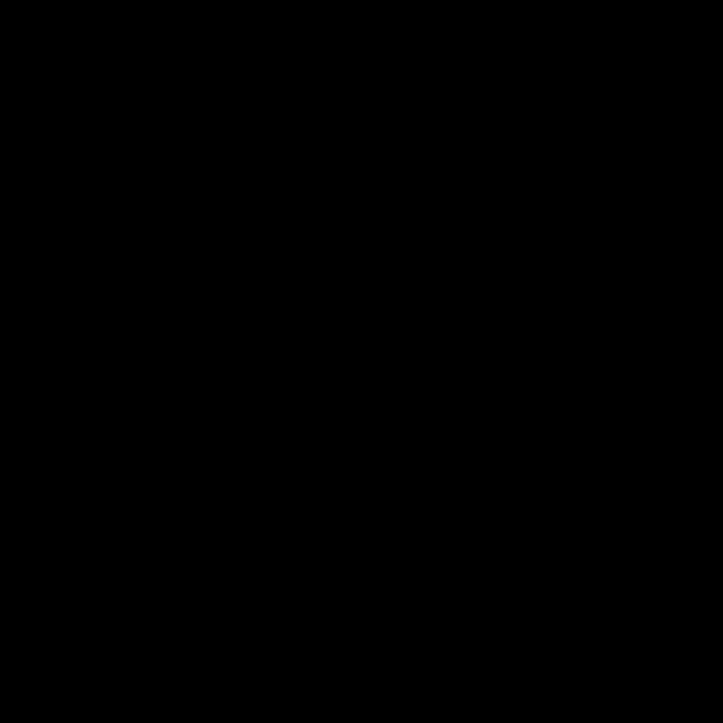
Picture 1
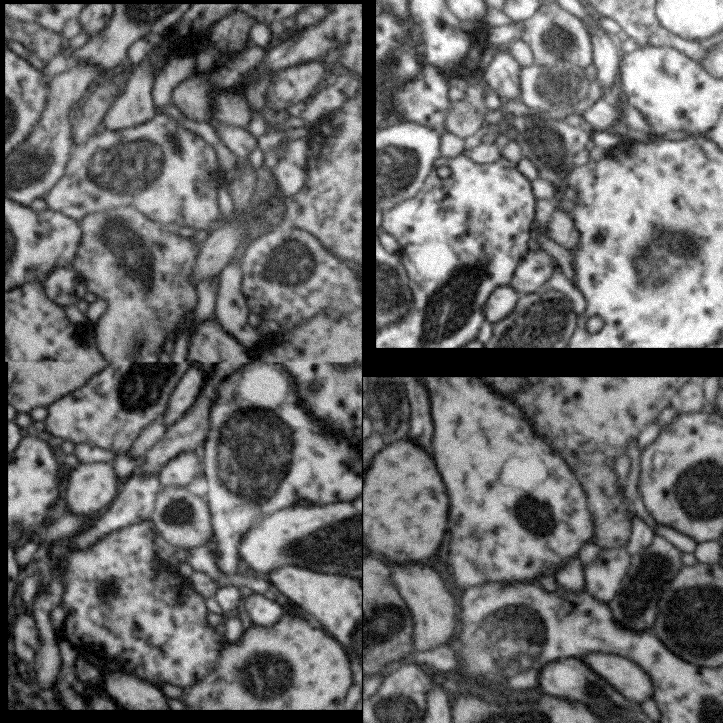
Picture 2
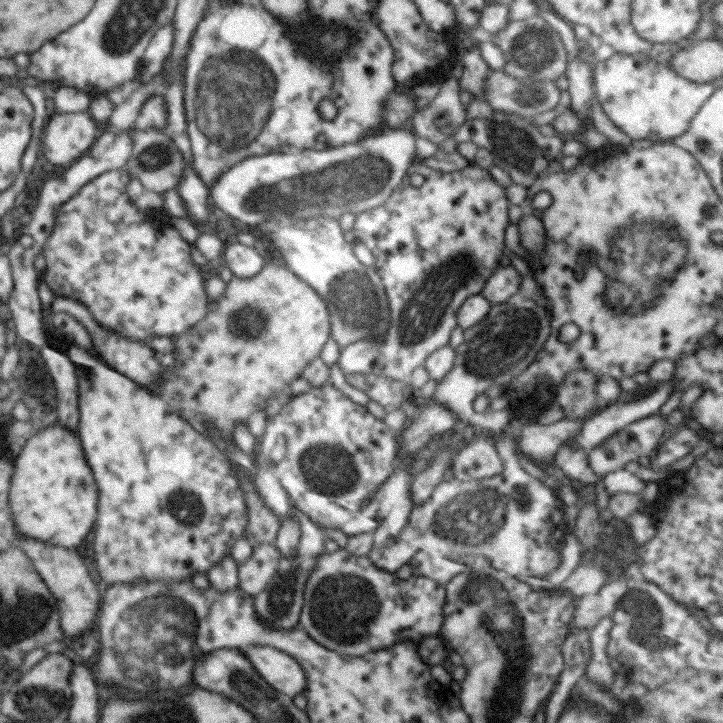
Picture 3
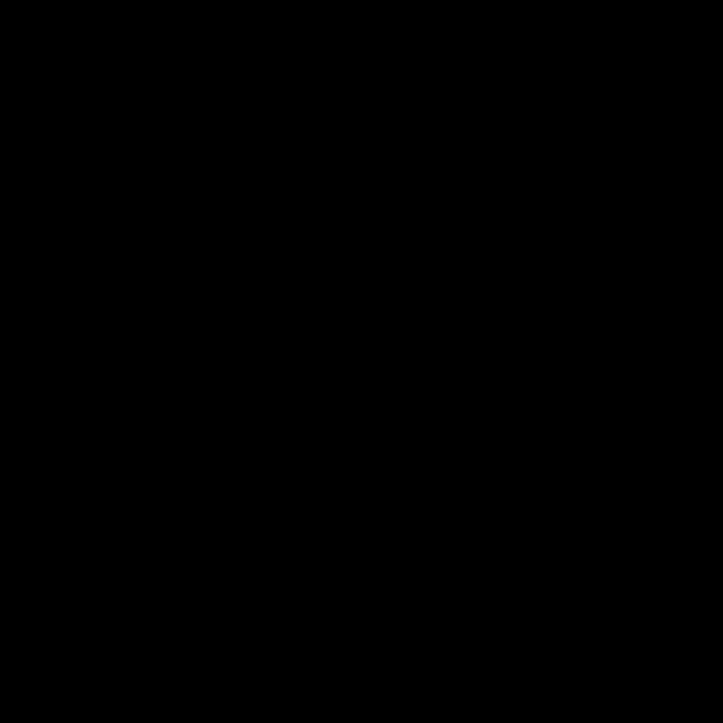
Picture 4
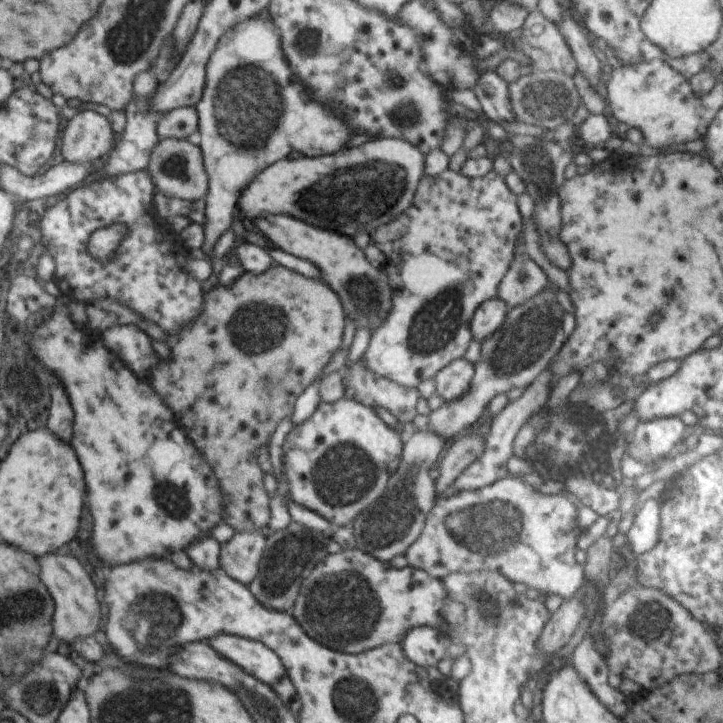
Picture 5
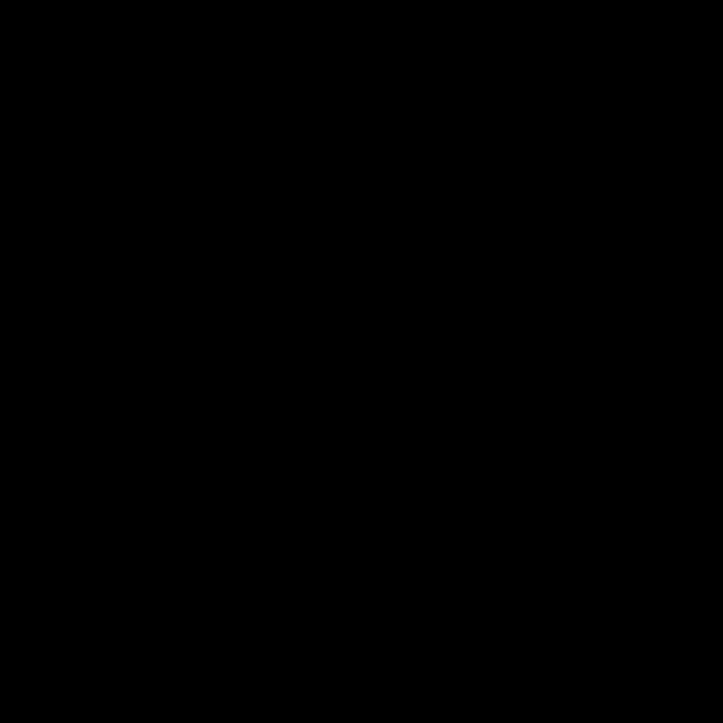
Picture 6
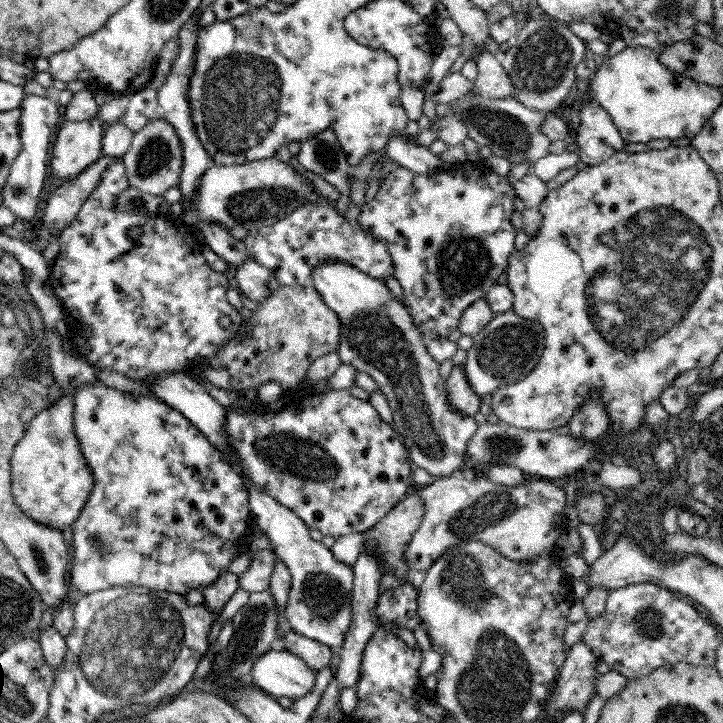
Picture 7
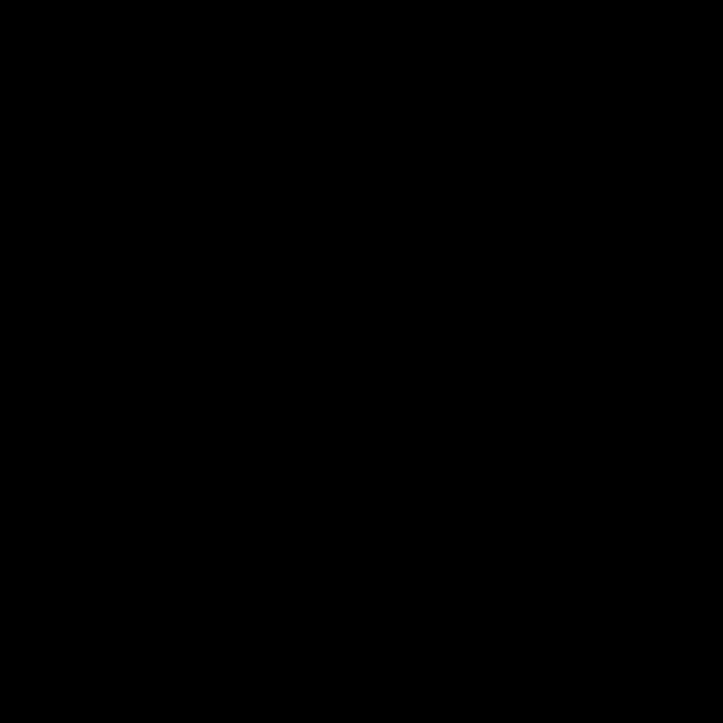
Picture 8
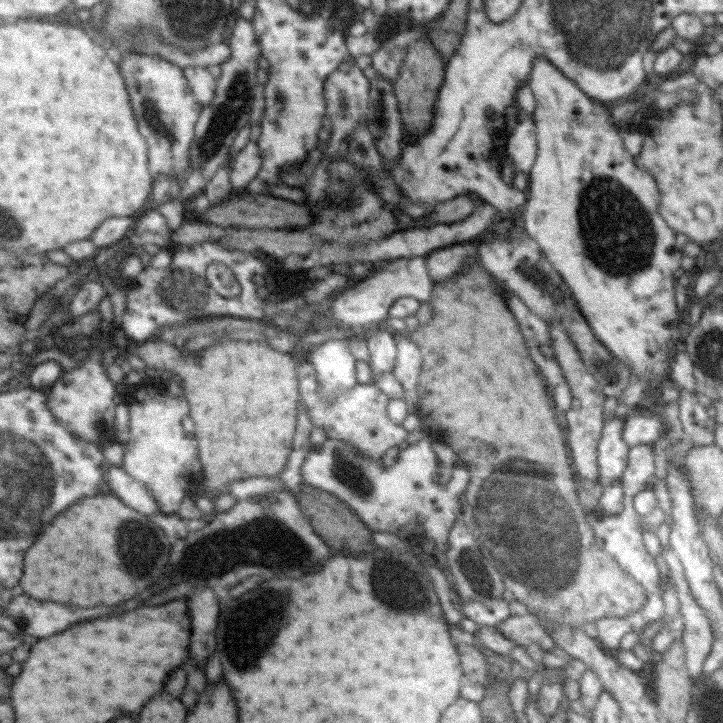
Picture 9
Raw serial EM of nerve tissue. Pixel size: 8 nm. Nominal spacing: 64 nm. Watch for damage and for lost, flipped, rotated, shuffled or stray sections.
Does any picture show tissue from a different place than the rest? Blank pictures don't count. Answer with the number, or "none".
9

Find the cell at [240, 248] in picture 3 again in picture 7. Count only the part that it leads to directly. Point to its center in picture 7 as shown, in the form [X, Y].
[256, 282]

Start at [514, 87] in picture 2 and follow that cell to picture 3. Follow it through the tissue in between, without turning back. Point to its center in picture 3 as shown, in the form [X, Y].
[468, 7]

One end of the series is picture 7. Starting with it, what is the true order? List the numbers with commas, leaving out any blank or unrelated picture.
7, 3, 2, 5

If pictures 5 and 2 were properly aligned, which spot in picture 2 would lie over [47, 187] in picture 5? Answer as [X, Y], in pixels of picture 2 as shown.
[55, 535]

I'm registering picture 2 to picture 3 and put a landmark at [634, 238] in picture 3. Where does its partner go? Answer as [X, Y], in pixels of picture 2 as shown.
[660, 229]

